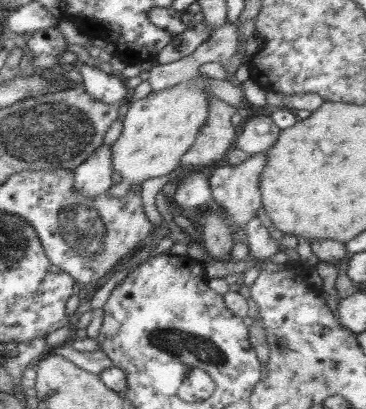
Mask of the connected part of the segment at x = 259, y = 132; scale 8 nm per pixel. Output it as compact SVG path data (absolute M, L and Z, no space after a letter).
M249 115L238 129L236 147L242 149L248 156L256 155L261 151L272 148L278 139L280 131L271 117Z

